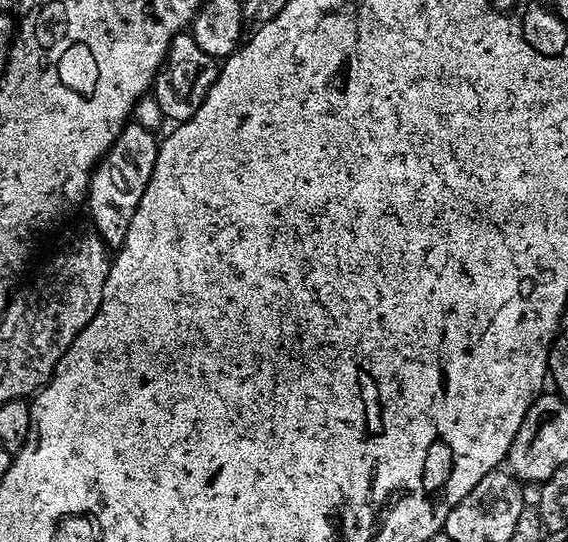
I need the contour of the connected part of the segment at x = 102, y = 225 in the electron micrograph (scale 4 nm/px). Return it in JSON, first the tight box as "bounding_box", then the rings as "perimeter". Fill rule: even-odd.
{"bounding_box":[85,123,160,247],"perimeter":[[[129,123],[117,135],[113,147],[99,160],[95,172],[91,174],[91,187],[85,198],[86,208],[91,208],[94,232],[111,247],[122,246],[129,231],[129,223],[141,203],[141,195],[153,175],[157,163],[160,138],[152,130]]]}

